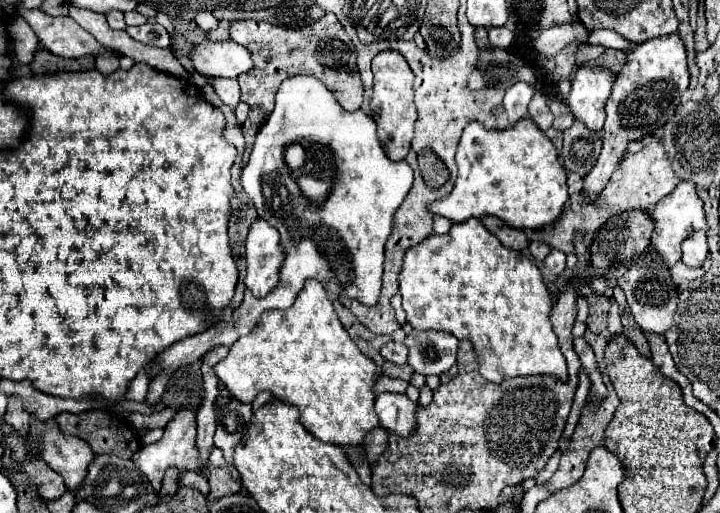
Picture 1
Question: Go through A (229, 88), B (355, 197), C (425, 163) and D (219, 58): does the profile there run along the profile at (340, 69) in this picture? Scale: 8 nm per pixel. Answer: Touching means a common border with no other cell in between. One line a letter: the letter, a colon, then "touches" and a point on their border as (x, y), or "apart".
A: touches (239, 89)
B: touches (322, 84)
C: apart
D: touches (250, 54)

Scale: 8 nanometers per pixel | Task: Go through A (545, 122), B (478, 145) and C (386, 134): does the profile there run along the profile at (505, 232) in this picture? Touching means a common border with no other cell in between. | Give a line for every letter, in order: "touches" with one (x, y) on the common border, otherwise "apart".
A: apart
B: touches (503, 221)
C: apart

